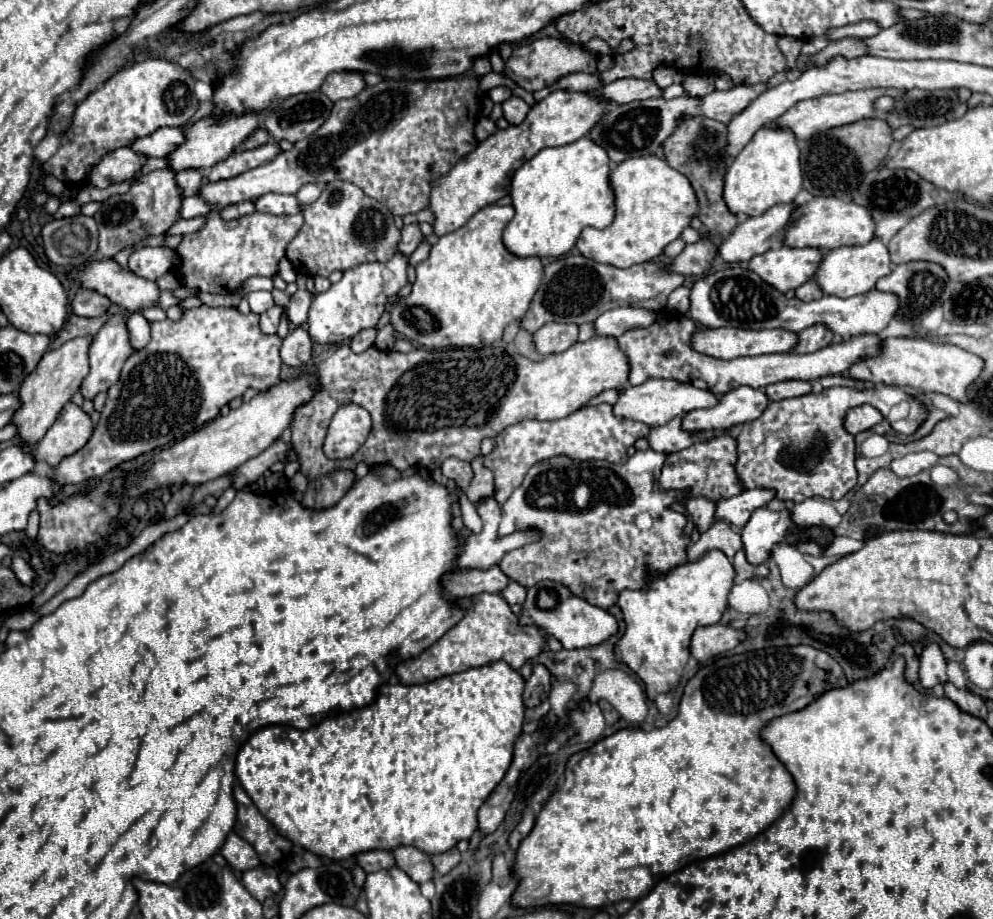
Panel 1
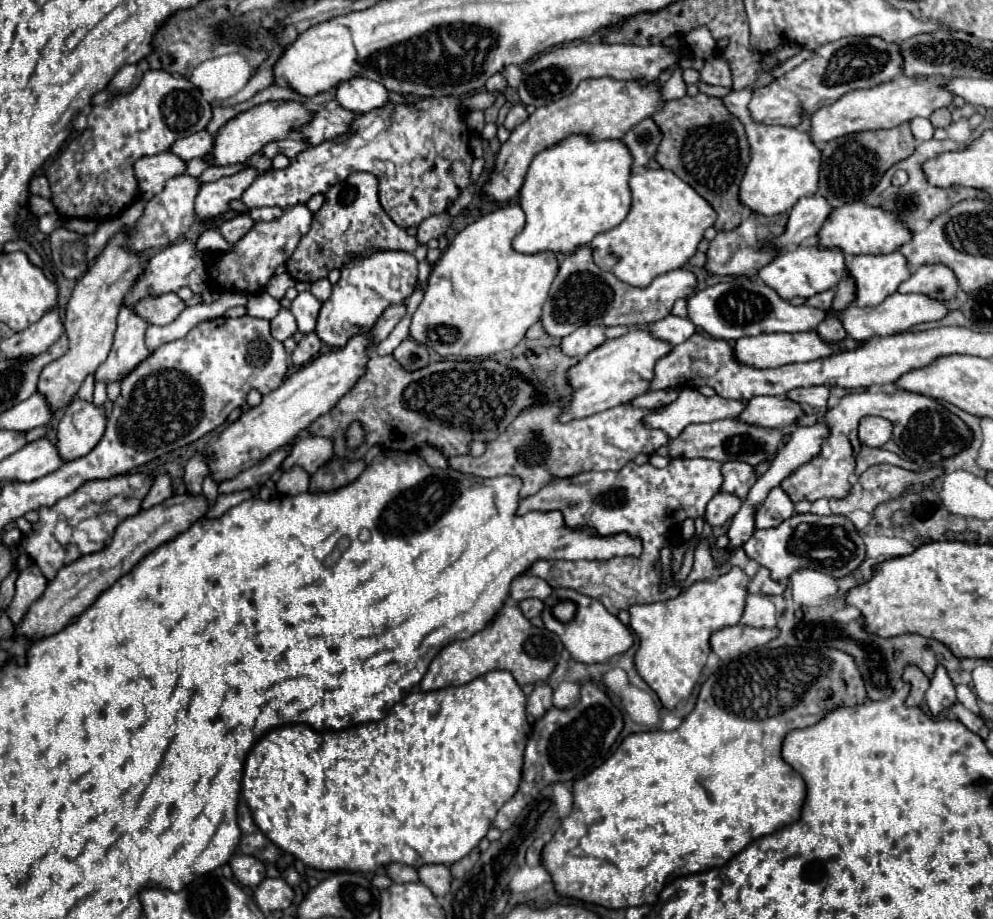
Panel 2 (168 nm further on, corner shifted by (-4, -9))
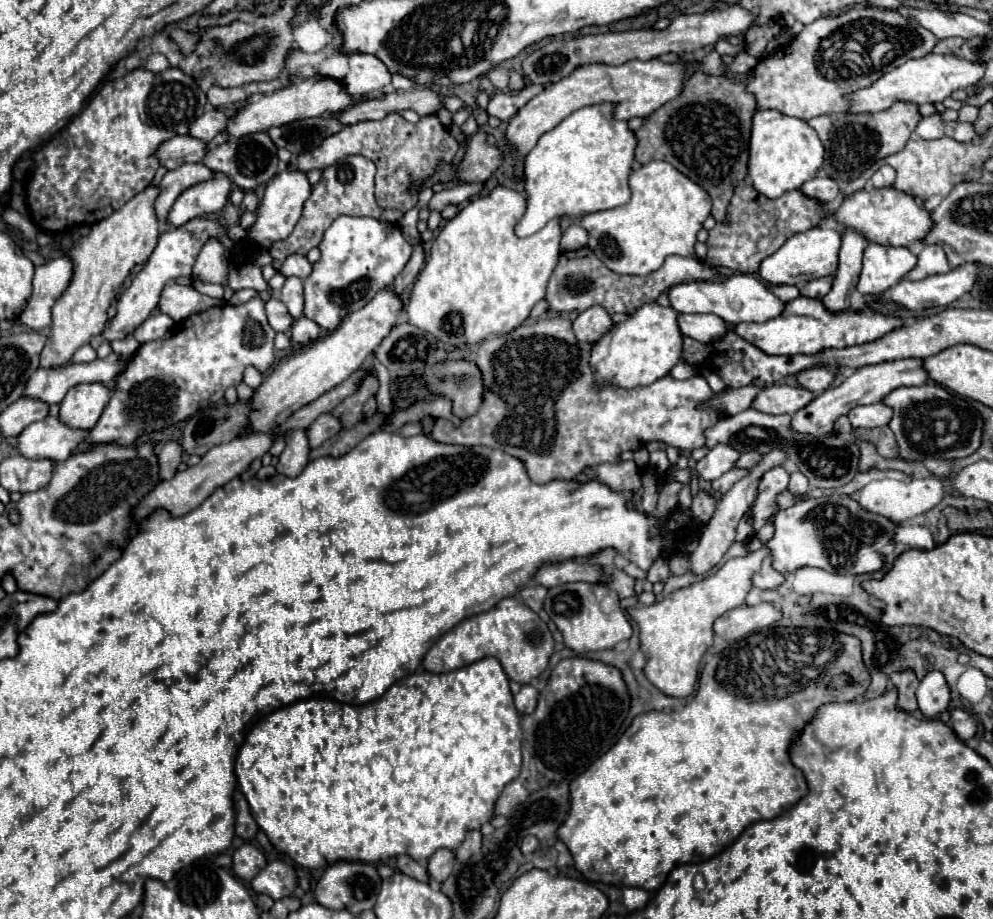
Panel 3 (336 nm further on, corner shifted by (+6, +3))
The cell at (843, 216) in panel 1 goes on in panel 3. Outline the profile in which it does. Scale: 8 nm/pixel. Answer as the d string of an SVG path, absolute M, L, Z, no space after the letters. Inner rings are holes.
M873 188L871 192L869 190L859 190L859 192L853 192L851 196L847 196L843 200L843 204L833 212L833 218L843 224L845 228L861 234L865 240L869 242L875 242L875 244L881 244L881 246L909 246L911 242L915 240L923 240L925 234L929 232L929 228L933 226L931 218L929 218L929 212L923 210L923 206L919 202L913 200L913 196L905 194L905 192L897 192L895 188Z

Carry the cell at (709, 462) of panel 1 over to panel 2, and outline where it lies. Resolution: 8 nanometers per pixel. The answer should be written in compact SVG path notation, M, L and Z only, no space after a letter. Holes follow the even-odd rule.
M725 462L721 470L723 470L723 478L725 478L721 492L731 492L739 498L745 498L749 488L757 480L755 468L745 462Z

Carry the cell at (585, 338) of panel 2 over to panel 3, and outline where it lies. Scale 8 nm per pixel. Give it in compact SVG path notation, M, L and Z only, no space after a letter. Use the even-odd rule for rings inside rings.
M587 308L573 320L573 332L581 342L599 340L611 326L611 316L603 308Z

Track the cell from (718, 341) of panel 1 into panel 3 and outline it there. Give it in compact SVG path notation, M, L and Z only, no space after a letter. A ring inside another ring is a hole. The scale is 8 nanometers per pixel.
M799 296L791 302L787 302L785 310L781 316L761 322L761 324L737 324L735 334L747 340L749 344L757 346L765 354L817 354L825 348L845 348L845 346L855 346L855 344L865 344L873 342L893 328L899 328L903 322L897 316L883 316L879 312L873 312L865 308L863 312L849 310L849 312L839 312L833 314L825 306L821 306L821 300L817 298L805 298Z

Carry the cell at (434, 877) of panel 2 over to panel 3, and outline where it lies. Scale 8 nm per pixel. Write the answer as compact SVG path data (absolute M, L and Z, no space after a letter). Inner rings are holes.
M441 848L441 850L437 850L437 852L427 860L427 872L429 872L429 876L431 876L433 880L443 882L443 880L449 876L449 872L451 872L453 862L455 862L453 852Z

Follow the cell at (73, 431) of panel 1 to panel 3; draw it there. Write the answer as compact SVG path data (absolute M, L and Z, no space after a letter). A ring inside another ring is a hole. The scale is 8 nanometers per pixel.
M77 384L59 404L59 420L73 430L91 430L107 402L109 390L103 384Z

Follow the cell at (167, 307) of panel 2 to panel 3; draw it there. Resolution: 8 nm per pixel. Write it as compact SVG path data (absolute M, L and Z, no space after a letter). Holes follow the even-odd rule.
M175 282L167 284L159 298L159 310L163 314L169 314L175 322L181 322L191 314L209 310L217 304L221 304L217 298L209 298L205 294L199 294L191 286L179 286Z

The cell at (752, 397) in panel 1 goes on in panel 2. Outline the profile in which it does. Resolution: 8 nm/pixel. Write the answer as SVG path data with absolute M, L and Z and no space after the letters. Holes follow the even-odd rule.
M755 396L747 402L747 408L739 416L739 420L747 424L763 426L763 428L789 428L803 414L805 410L789 398Z

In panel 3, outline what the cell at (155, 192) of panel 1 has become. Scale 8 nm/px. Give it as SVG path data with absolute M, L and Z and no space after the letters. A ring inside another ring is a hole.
M181 164L175 170L169 170L163 176L163 182L159 184L159 196L155 200L155 212L157 212L157 220L167 226L167 216L169 210L173 206L173 202L177 200L177 196L187 190L189 186L209 180L213 176L213 172L209 168L205 168L203 164Z

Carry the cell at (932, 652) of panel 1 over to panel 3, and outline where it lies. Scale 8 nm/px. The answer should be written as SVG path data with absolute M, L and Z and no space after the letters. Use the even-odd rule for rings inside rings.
M931 670L925 674L917 688L917 702L923 716L931 718L949 706L949 686L945 682L945 676L939 670Z

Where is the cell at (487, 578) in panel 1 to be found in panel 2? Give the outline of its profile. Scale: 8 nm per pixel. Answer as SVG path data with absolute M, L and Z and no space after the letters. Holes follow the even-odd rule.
M523 574L515 578L511 584L511 598L515 600L525 600L525 598L545 600L551 596L551 592L553 592L551 586L543 578L533 576L533 574Z

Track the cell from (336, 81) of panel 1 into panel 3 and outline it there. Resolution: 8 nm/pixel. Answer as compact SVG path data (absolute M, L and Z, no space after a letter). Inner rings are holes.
M351 54L349 56L349 72L343 78L347 94L361 98L361 96L371 96L383 90L389 90L391 86L391 74L377 60L375 56L365 56L365 54Z

